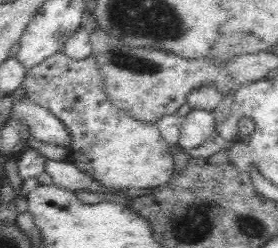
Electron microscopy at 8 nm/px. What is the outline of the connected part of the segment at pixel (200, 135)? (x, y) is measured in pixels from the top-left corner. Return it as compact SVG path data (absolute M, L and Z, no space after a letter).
M191 109L186 116L181 117L180 139L177 145L186 149L197 148L216 132L215 126L215 115L212 110Z

